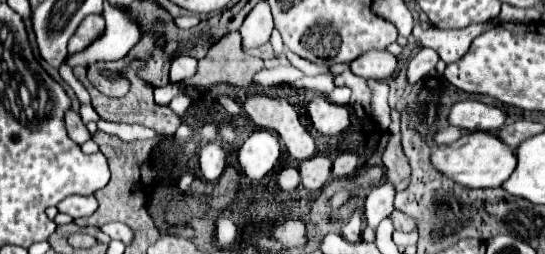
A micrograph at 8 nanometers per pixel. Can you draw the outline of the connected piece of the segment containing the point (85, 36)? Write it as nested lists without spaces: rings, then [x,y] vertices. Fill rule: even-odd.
[[[86,16],[68,42],[68,54],[84,50],[102,34],[102,16]]]

